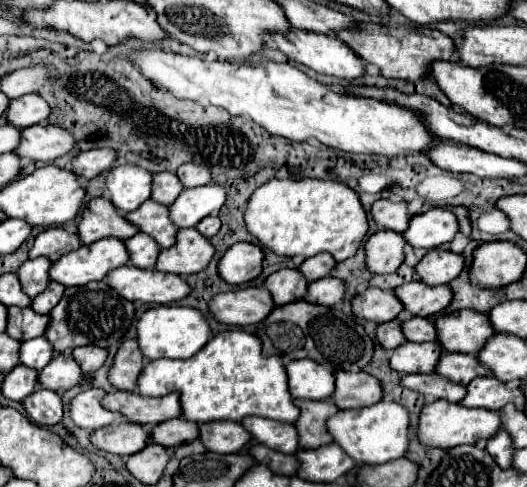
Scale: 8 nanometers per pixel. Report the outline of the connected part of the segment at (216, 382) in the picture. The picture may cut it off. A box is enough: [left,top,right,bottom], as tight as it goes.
[138,329,300,423]

